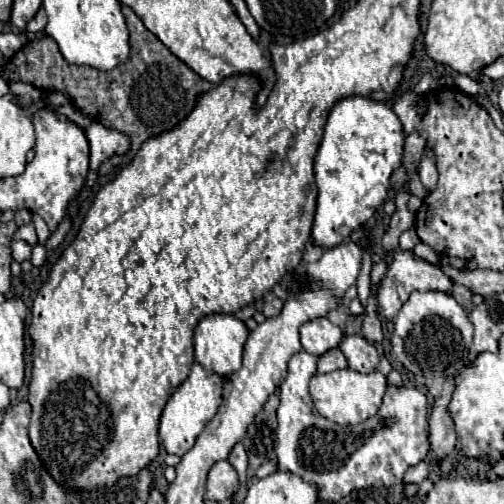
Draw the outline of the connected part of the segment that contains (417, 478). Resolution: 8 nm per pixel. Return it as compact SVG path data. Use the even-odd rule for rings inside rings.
M420 461L418 465L410 467L410 469L404 473L402 483L404 483L404 485L408 485L408 483L416 483L416 485L420 485L420 483L428 477L430 471L432 471L432 469L430 469L430 461Z

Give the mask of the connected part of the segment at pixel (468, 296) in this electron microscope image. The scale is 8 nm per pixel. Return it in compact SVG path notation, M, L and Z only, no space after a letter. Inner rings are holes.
M452 285L452 295L454 295L454 299L456 299L468 313L474 309L474 305L470 303L474 293L472 293L468 287L464 287L464 285Z

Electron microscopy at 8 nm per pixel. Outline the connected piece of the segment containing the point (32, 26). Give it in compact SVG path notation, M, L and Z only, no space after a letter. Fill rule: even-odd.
M40 9L40 11L34 15L34 19L28 23L26 31L38 33L38 31L44 31L44 27L46 27L46 11L44 11L44 9Z

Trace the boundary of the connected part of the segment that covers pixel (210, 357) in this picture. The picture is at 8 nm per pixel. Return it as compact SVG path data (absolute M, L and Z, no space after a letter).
M222 313L208 315L198 323L198 327L194 331L196 361L208 371L228 377L230 373L234 373L234 369L238 369L238 365L242 365L242 349L244 349L246 337L248 337L246 325L240 319L236 319L234 315L222 315Z

